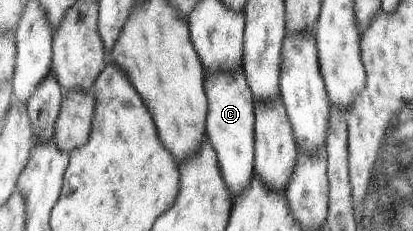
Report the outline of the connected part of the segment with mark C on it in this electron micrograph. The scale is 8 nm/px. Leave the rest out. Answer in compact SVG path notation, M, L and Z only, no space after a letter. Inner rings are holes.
M243 65L234 72L216 72L206 78L208 96L208 124L206 134L219 156L219 164L224 179L231 187L232 194L238 198L247 189L254 177L254 102L252 90L244 74Z

